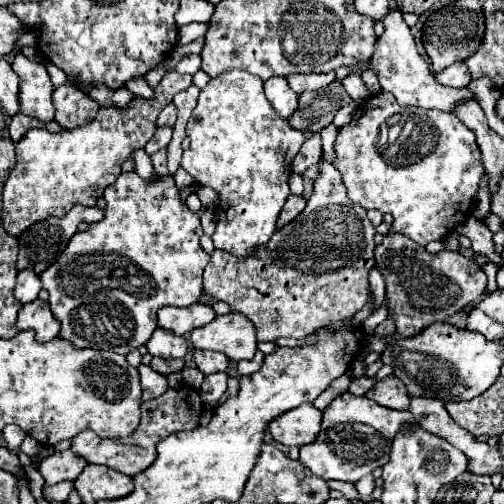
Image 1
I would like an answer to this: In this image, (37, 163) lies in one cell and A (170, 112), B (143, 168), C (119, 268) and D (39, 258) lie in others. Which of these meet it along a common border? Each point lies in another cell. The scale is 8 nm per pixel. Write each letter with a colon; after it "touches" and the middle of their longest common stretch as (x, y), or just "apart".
A: touches (158, 114)
B: touches (135, 150)
C: touches (110, 184)
D: touches (56, 216)

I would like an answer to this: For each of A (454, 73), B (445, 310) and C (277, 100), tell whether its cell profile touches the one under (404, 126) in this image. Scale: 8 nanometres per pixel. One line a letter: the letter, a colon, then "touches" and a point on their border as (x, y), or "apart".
A: apart
B: touches (408, 238)
C: apart

